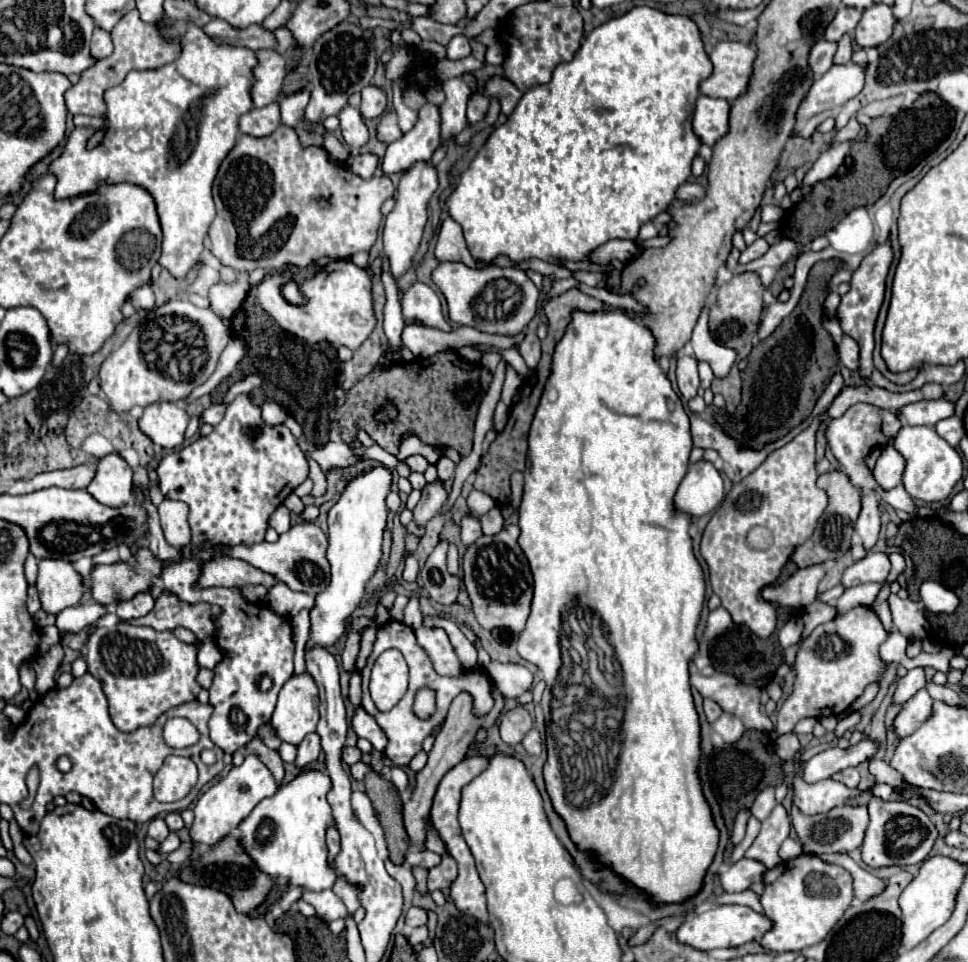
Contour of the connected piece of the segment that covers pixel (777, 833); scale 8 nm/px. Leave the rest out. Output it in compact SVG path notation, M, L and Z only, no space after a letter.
M779 803L773 809L773 813L763 821L759 835L753 841L753 845L747 849L745 857L763 863L767 869L779 865L781 859L779 859L777 851L779 851L781 843L789 837L789 831L791 831L791 819L789 819L787 811L783 809L783 805Z

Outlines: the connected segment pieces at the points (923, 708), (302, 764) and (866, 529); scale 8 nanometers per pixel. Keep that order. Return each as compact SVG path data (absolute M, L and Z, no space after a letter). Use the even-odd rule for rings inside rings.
M925 689L917 691L915 697L911 701L907 701L907 705L903 705L901 713L897 715L897 719L893 723L895 735L897 737L911 735L911 731L915 731L915 727L919 727L919 723L923 723L923 719L927 719L927 715L931 715L931 703L933 703L933 699L929 697L929 693Z
M311 733L311 735L307 735L307 739L303 739L303 743L299 745L297 757L295 757L293 765L295 765L297 769L305 769L305 767L309 767L313 761L317 761L319 753L321 753L319 735L317 735L317 733Z
M875 491L863 493L861 513L855 521L855 531L859 533L867 551L875 545L877 535L879 535L879 527L881 527L881 521L879 521L879 503L875 499Z

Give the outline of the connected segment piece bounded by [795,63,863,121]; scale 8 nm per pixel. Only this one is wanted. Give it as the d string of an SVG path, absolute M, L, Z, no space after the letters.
M855 63L833 65L823 77L815 79L805 93L795 119L811 119L827 109L841 107L863 89L863 67Z

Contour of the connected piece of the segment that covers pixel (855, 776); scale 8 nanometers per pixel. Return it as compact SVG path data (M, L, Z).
M847 767L847 769L839 771L839 773L835 773L831 779L839 781L839 783L843 783L843 785L851 787L851 789L855 789L855 787L859 785L859 773L857 773L857 769L855 769L855 767Z

